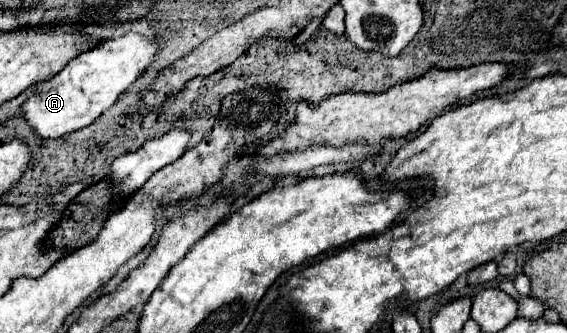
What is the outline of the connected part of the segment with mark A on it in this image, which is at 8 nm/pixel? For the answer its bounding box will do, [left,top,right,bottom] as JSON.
[22,32,158,140]

